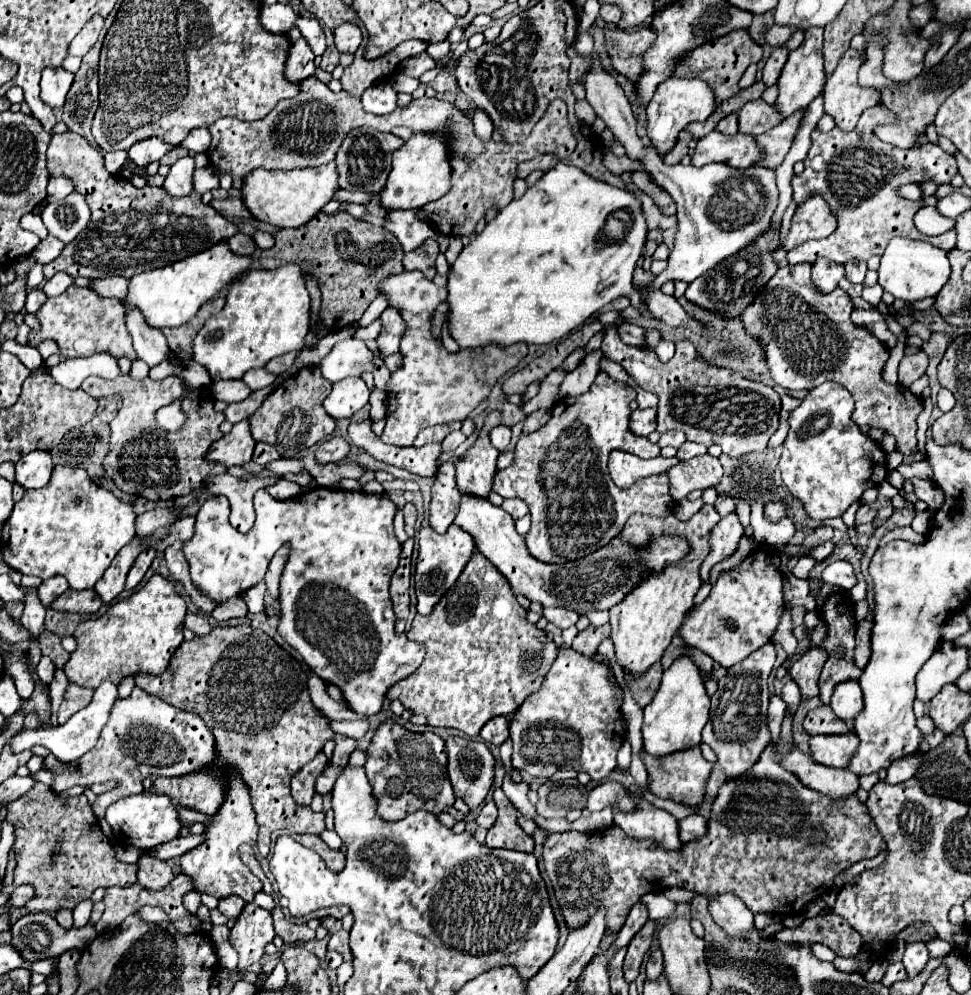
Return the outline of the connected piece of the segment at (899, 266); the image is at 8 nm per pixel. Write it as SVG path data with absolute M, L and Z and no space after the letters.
M893 238L883 256L881 264L877 270L877 282L881 288L889 294L893 294L897 300L903 300L907 304L923 300L923 298L935 298L939 290L947 284L951 274L947 252L941 248L935 248L929 242L917 242L917 240L907 240L907 238Z

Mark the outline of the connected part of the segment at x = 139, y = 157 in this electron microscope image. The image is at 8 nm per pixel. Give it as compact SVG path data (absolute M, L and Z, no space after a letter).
M149 138L149 140L141 140L141 144L133 144L133 148L129 148L129 158L133 160L135 166L145 168L147 164L161 160L173 148L175 148L173 144L165 144L163 140Z

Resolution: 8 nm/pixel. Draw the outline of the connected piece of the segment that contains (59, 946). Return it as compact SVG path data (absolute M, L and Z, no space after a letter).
M29 912L11 926L11 936L13 936L11 946L23 956L23 960L29 960L33 964L33 962L45 960L45 958L59 958L67 950L83 950L87 944L91 944L95 940L97 930L93 924L87 924L85 928L79 928L79 930L77 928L65 930L57 924L57 920L51 914Z

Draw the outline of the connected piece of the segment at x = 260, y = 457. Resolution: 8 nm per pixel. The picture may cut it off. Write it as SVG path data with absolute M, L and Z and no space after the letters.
M259 442L259 444L255 446L255 452L253 452L253 462L257 462L259 466L265 466L267 462L277 460L277 458L279 458L279 452L277 452L271 444Z

